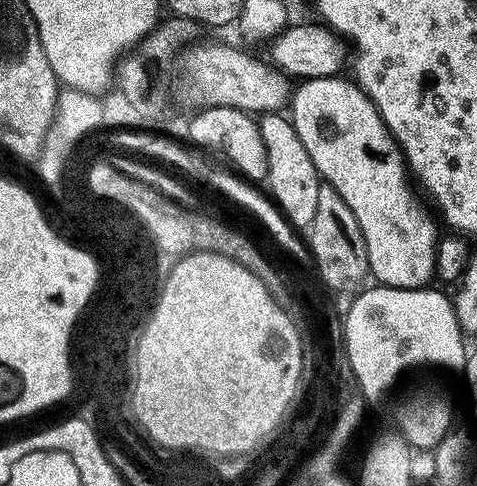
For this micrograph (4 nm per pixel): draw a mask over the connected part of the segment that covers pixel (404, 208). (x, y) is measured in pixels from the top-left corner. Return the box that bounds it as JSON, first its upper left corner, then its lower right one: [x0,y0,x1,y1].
[291,75,438,289]

